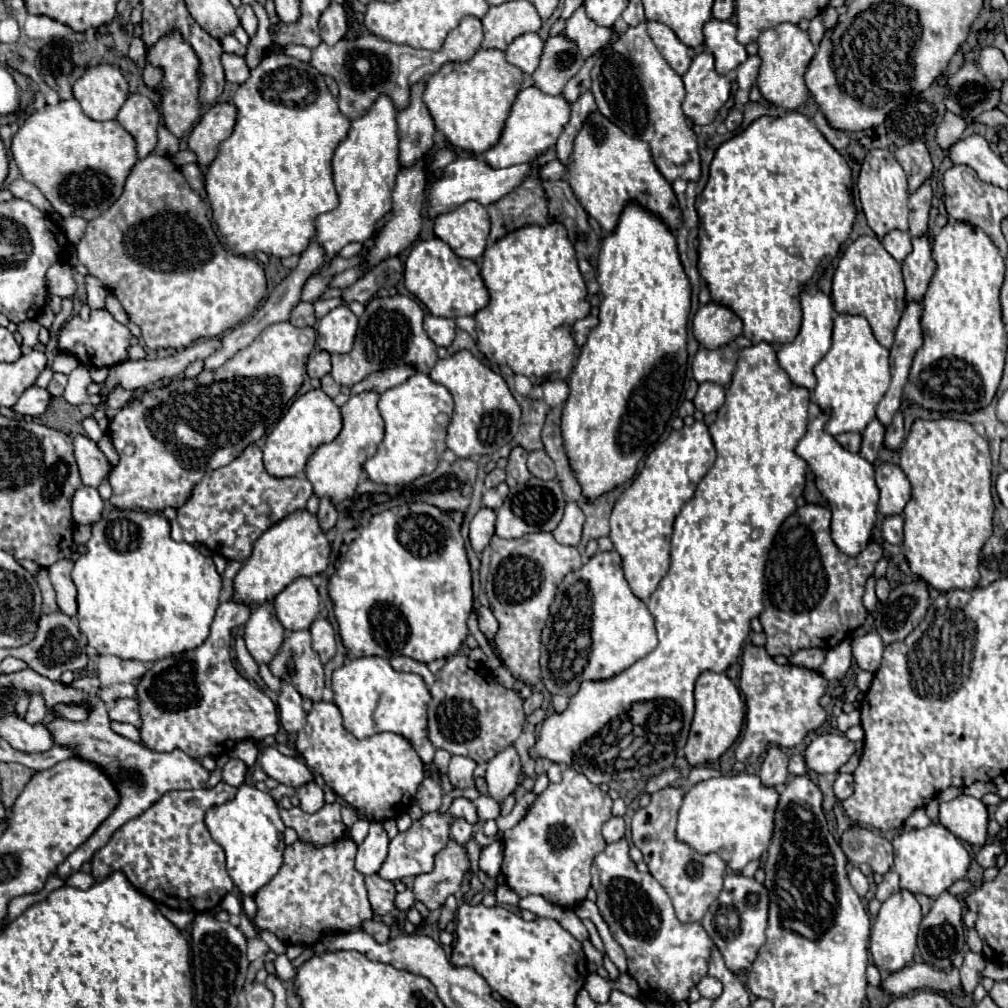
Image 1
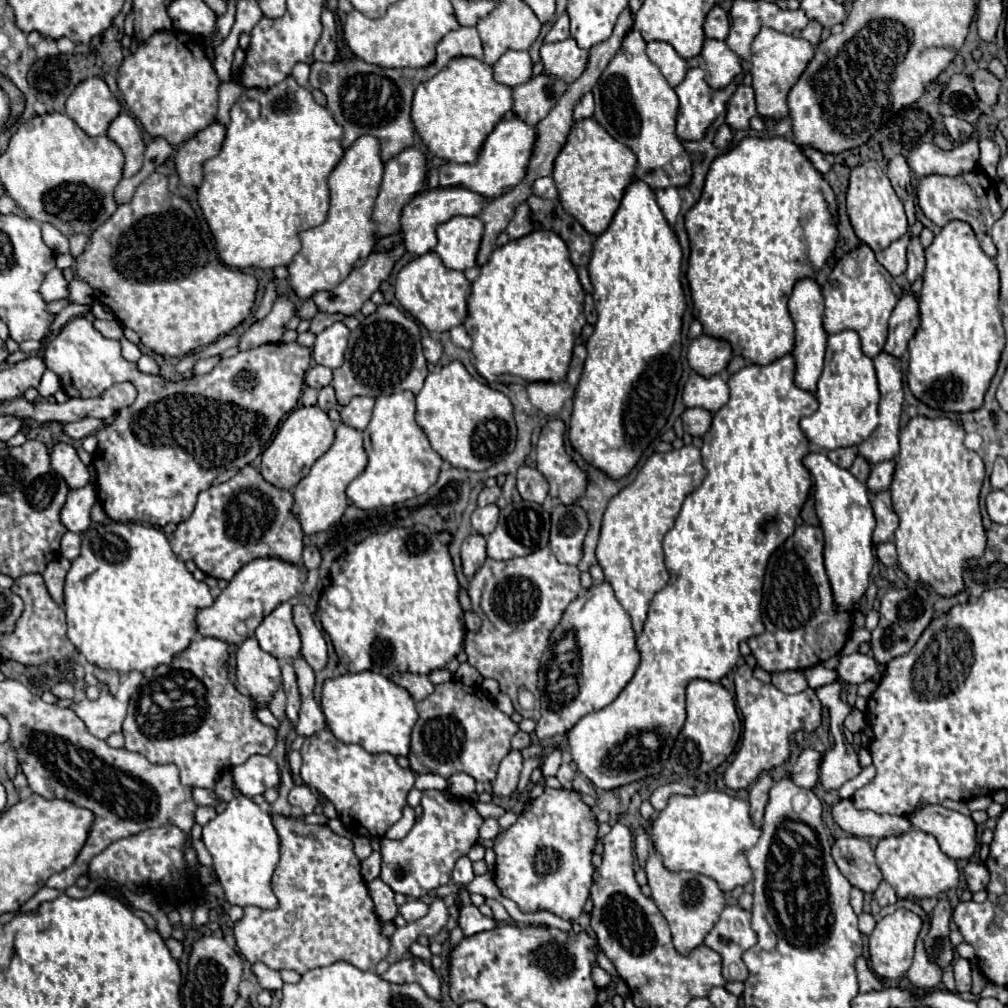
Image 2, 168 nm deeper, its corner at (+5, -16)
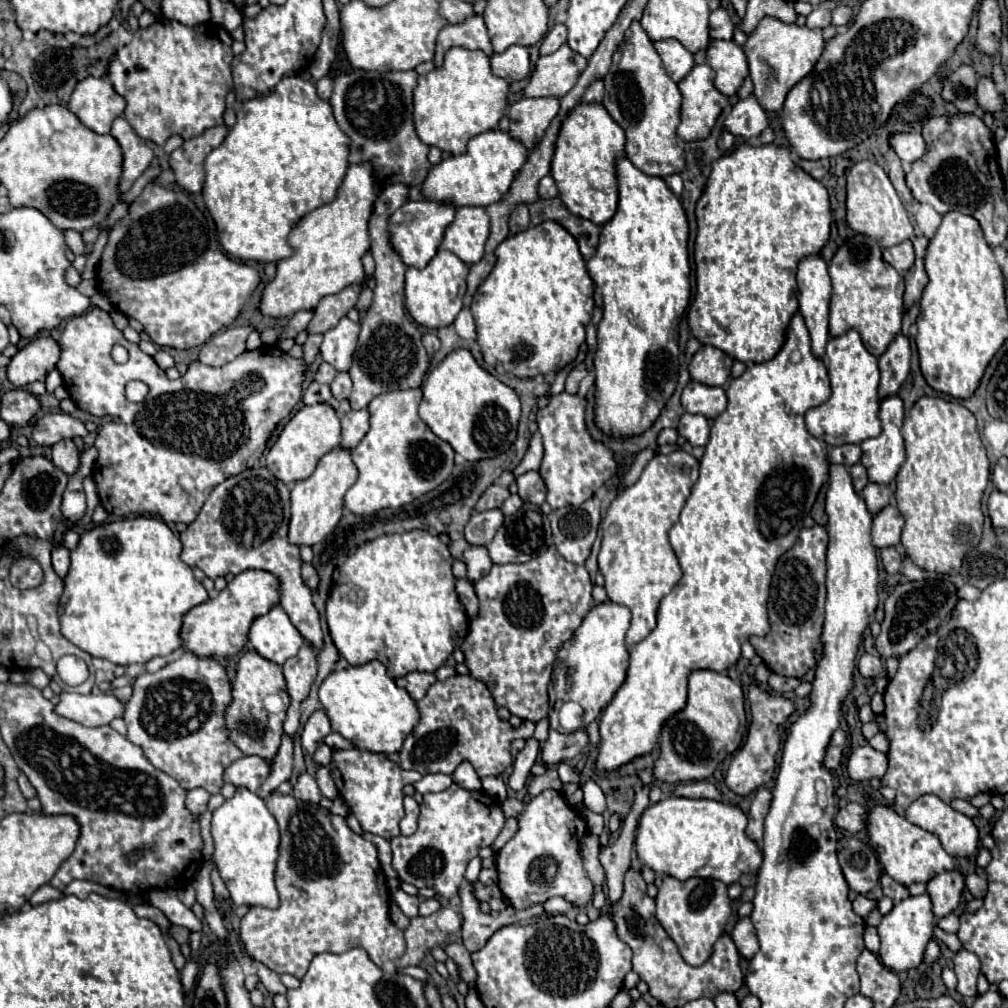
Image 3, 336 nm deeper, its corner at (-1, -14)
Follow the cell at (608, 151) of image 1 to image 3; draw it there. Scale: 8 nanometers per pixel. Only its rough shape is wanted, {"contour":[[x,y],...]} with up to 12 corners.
{"contour":[[579,102],[551,176],[573,214],[599,226],[619,200],[625,134],[603,104]]}

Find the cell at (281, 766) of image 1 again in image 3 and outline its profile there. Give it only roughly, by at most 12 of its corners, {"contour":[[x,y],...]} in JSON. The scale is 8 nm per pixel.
{"contour":[[259,756],[227,766],[223,780],[257,792],[271,772]]}

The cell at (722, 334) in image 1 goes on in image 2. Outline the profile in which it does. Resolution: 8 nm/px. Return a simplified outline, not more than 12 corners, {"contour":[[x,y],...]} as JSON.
{"contour":[[707,334],[691,340],[689,366],[705,378],[725,370],[733,350]]}

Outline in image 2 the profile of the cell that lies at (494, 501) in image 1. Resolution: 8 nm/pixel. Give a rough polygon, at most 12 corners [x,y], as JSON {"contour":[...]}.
{"contour":[[497,504],[471,514],[473,530],[489,536],[499,518]]}

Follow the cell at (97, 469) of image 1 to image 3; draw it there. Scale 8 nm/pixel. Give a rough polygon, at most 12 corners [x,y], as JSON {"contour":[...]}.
{"contour":[[59,440],[51,460],[65,474],[79,468],[79,450],[73,440]]}

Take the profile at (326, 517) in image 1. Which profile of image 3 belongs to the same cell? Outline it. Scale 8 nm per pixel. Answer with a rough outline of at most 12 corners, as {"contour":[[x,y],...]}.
{"contour":[[303,564],[301,576],[311,590],[317,588],[317,570]]}

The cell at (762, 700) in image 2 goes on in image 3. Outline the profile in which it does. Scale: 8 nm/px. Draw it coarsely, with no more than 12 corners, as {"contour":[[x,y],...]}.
{"contour":[[749,688],[753,724],[725,784],[747,796],[773,780],[789,698]]}

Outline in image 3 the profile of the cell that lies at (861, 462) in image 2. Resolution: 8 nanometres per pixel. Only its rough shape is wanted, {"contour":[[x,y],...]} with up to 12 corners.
{"contour":[[863,464],[849,468],[855,492],[865,488],[867,470]]}

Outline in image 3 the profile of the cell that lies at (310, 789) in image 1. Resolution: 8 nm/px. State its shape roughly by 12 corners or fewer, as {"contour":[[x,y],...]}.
{"contour":[[303,772],[293,796],[317,804],[323,798],[315,778]]}

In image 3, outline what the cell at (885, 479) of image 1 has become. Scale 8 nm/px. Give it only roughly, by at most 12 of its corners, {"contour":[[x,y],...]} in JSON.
{"contour":[[885,506],[873,518],[875,548],[897,546],[903,516]]}

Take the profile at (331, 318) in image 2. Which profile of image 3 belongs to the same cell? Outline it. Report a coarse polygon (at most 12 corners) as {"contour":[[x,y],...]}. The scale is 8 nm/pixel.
{"contour":[[321,334],[303,344],[303,364],[309,368],[321,346]]}

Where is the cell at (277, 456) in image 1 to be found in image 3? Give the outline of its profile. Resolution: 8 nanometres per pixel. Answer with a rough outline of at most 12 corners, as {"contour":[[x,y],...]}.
{"contour":[[329,404],[303,406],[265,456],[285,484],[339,446]]}

